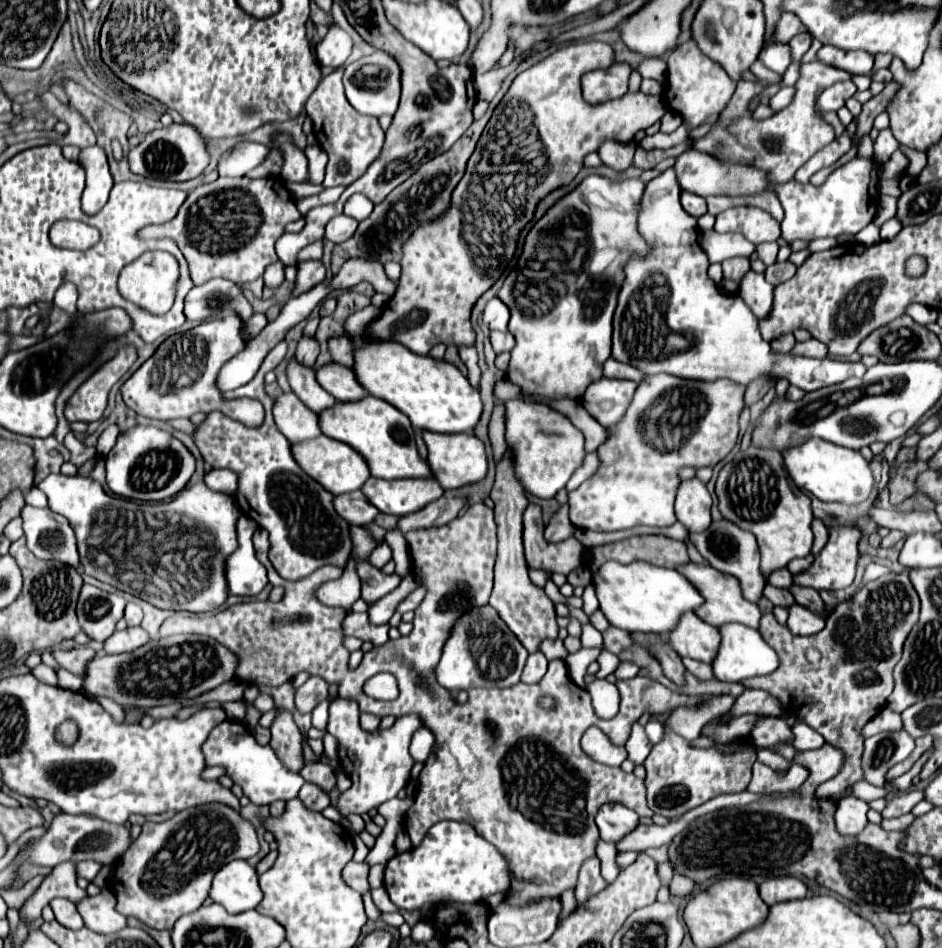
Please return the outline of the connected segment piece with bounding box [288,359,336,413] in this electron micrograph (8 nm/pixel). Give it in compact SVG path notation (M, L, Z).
M292 359L288 365L288 383L290 383L292 391L298 395L298 399L306 407L310 407L314 413L322 413L336 405L334 397L328 395L316 381L316 373L312 369L296 363L296 359Z

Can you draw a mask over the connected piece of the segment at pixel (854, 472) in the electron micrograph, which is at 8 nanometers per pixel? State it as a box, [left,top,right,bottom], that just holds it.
[784,439,874,505]

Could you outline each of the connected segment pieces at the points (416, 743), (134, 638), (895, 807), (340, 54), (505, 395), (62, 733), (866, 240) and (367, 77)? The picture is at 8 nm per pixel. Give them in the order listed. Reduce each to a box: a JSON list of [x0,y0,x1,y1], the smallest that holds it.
[[410,727,434,763],[102,627,148,655],[882,789,924,817],[316,27,352,67],[494,379,526,401],[58,721,76,743],[854,223,880,245],[344,51,400,115]]

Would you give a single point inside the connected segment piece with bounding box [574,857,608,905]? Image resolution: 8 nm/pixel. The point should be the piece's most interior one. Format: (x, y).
(590, 881)

